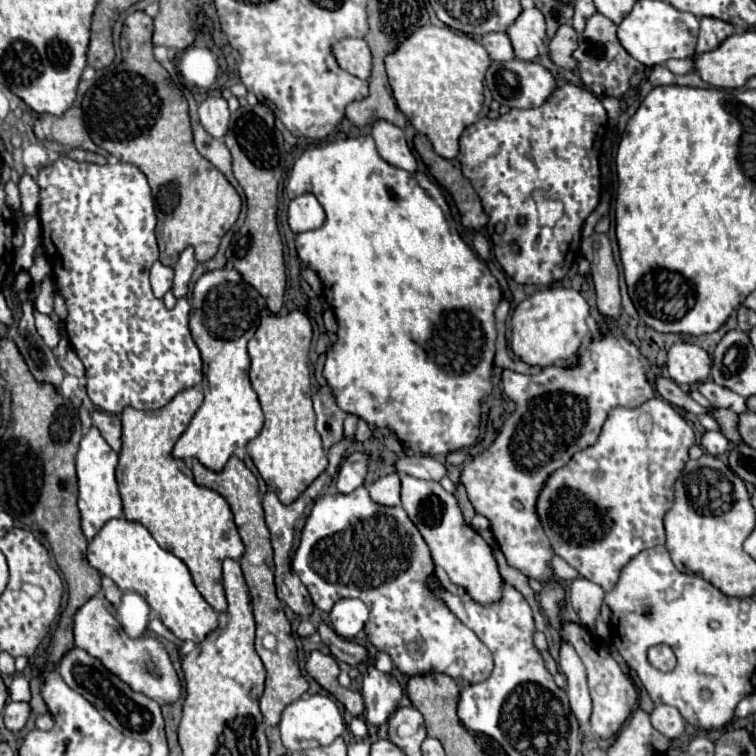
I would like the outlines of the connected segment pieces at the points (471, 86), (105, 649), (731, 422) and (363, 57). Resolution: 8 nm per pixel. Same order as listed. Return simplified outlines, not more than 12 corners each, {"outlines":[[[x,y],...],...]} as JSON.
{"outlines":[[[421,27],[385,59],[399,109],[457,157],[491,59],[465,33]],[[101,597],[75,613],[75,647],[159,705],[181,681],[157,637],[131,639]],[[715,409],[717,423],[731,443],[739,443],[735,431],[735,413],[731,409]],[[341,39],[333,55],[341,69],[369,79],[365,39]]]}

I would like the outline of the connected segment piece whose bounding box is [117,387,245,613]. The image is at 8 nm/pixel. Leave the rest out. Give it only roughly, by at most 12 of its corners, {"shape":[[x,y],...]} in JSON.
{"shape":[[203,393],[125,407],[125,517],[185,561],[217,613],[245,547],[229,503],[171,455]]}

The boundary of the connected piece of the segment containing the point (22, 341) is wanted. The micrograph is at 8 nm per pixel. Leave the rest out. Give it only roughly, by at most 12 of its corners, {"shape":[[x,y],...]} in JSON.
{"shape":[[21,291],[21,319],[9,327],[33,377],[59,387],[63,371],[35,331],[33,301]]}

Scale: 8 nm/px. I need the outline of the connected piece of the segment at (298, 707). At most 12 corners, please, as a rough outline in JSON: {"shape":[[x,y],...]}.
{"shape":[[305,693],[285,707],[289,751],[333,743],[345,731],[331,696]]}

